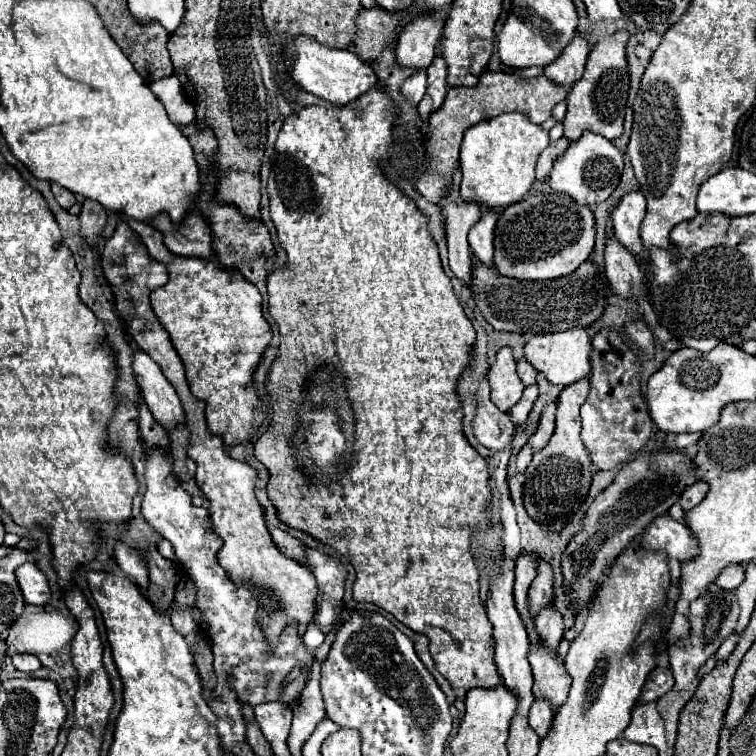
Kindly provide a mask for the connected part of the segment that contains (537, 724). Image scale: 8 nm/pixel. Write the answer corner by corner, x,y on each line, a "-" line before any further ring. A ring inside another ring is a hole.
535,700
529,710
529,726
537,732
539,738
545,738
553,724
553,706
547,700

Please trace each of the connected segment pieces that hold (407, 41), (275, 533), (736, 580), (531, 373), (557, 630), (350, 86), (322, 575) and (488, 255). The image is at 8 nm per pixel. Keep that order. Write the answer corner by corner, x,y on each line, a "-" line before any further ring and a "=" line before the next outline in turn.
433,14
431,16
417,16
413,22
405,26
401,32
397,46
395,46
395,56
397,64
401,68
427,68
433,62
435,56
435,46
441,38
443,22
435,22
=
269,526
269,532
273,536
273,542
277,544
277,548
291,560
307,566
307,560
305,560
305,546
301,540
297,540
295,536
291,536
289,532
281,530
281,528
273,528
=
729,564
715,580
715,584
723,590
735,590
745,580
745,568
741,564
=
521,358
521,360
517,362
517,372
519,372
519,378
523,380
525,386
531,386
531,384
537,382
537,374
539,374
539,372
537,372
525,358
=
551,604
537,614
535,632
545,648
549,648
551,652
557,650
557,646
563,638
563,618
=
297,36
293,42
289,42
289,48
285,48
285,64
291,70
291,78
303,90
313,92
315,96
335,106
345,106
355,102
361,94
375,88
377,84
375,70
369,64
361,62
355,52
325,48
311,36
=
311,548
307,550
307,560
319,588
319,596
315,602
315,624
327,634
329,630
337,630
341,626
337,622
343,610
347,568
341,564
341,560
=
483,210
479,222
469,230
469,244
471,252
477,260
491,266
493,264
493,232
495,232
497,214
493,210

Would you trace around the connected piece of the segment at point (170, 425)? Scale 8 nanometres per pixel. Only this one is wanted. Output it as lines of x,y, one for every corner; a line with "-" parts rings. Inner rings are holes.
135,350
133,370
135,370
137,382
141,384
143,400
149,406
153,418
167,432
185,424
185,414
183,414
175,388
169,384
169,380
163,376
161,368
145,352

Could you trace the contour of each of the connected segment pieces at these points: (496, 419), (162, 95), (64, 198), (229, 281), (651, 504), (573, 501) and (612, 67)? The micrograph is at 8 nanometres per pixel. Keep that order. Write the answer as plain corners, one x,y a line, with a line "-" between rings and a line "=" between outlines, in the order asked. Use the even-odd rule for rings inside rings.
485,376
479,382
477,398
479,398
479,406
477,406
477,416
473,420
475,438
479,440
479,444
483,444
485,448
493,452
507,448
511,444
515,426
507,414
499,412
499,408
491,404
489,382
=
169,76
163,80
155,80
149,84
151,92
163,102
169,120
177,126
189,126
195,122
195,108
193,104
185,98
183,86
177,80
177,76
=
51,184
51,190
53,190
53,194
55,194
55,200
61,204
61,208
65,208
65,210
69,210
77,200
75,200
75,194
73,192
69,192
69,190
65,190
65,188
61,188
59,184
=
127,220
127,224
141,236
141,240
145,242
145,246
149,250
149,256
167,266
169,282
163,288
155,288
151,292
151,308
153,308
155,316
159,318
161,326
169,332
171,342
183,360
191,392
207,404
207,408
205,408
207,428
213,434
223,436
225,446
237,446
237,444
247,442
249,438
253,438
257,434
259,426
265,420
263,402
257,398
253,374
263,360
265,348
271,342
271,326
263,318
259,290
251,282
247,282
237,270
227,270
213,260
183,258
183,256
171,254
163,244
161,232
155,230
151,224
143,224
137,220
-
257,410
259,410
259,424
253,424
=
681,452
643,454
619,470
613,484
607,486
589,506
581,532
569,540
561,556
563,590
569,596
569,608
573,614
587,608
603,570
617,558
619,550
625,550
635,536
645,532
657,516
663,516
679,500
681,492
689,484
697,482
695,472
695,464
=
589,378
577,380
577,384
567,386
557,402
557,428
555,434
551,436
549,444
535,452
529,468
527,468
527,480
523,484
523,504
527,514
533,518
537,516
537,510
545,510
541,516
547,520
541,520
541,524
553,528
553,522
569,522
575,510
579,510
581,500
587,498
589,486
591,486
591,460
589,454
579,440
581,432
581,418
579,418
579,408
585,402
589,394
=
625,30
615,32
613,36
601,38
591,50
583,76
573,84
571,94
567,96
567,114
563,120
565,138
575,142
585,130
597,132
609,140
615,140
623,134
623,116
627,108
627,90
629,90
629,72
625,60
625,44
629,34

